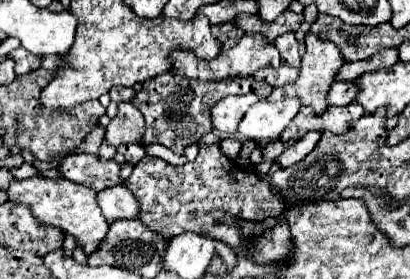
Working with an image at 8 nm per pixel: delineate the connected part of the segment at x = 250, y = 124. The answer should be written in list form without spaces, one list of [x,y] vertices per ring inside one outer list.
[[[285,98],[279,102],[257,102],[247,110],[245,118],[241,120],[239,136],[245,136],[247,140],[255,142],[277,140],[287,128],[287,124],[301,110],[301,106],[303,104],[297,98]]]

